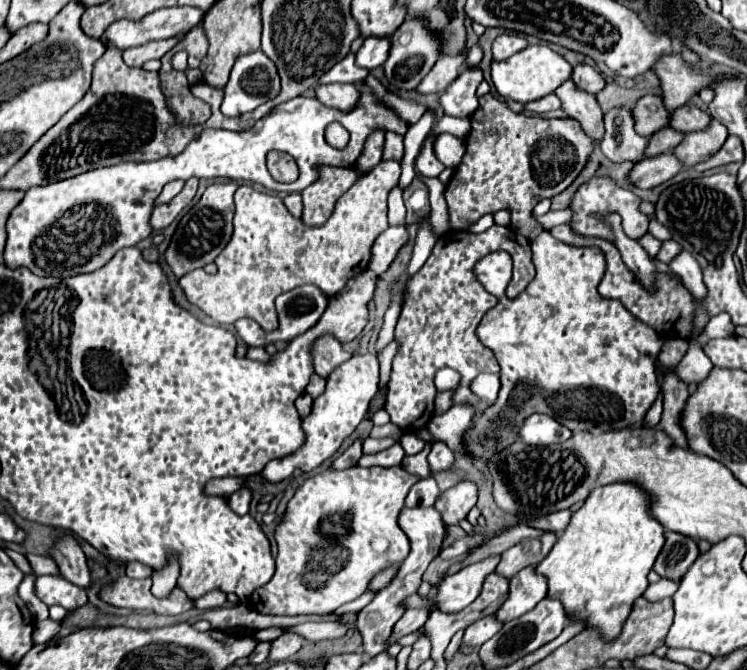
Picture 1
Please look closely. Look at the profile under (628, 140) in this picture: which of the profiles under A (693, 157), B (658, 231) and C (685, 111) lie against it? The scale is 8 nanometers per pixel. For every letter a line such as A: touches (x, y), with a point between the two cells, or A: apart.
A: apart
B: apart
C: apart

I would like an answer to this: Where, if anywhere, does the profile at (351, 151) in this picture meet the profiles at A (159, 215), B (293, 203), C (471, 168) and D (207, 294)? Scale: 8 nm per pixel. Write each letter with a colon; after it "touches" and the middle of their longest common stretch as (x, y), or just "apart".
A: touches (150, 218)
B: touches (291, 192)
C: apart
D: touches (273, 192)

